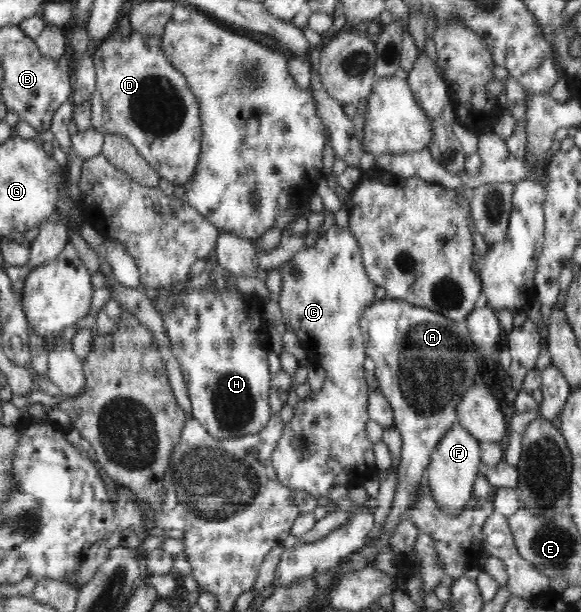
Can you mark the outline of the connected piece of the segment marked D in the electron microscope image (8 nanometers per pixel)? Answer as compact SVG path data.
M116 26L114 33L110 33L98 47L93 47L91 55L93 56L93 64L95 65L95 71L97 72L96 87L94 88L94 93L92 93L92 99L89 101L92 106L91 127L96 128L107 136L114 134L126 136L134 145L134 149L140 152L140 155L147 161L149 166L155 171L158 171L158 174L162 178L172 182L174 185L184 185L188 183L188 181L194 177L194 171L200 167L199 155L202 141L202 120L199 103L189 89L186 77L178 69L175 69L172 66L172 63L168 61L168 57L166 57L164 49L162 48L161 37L149 37L148 34L142 34L132 30L132 33L125 39L124 35L120 33L120 26Z

